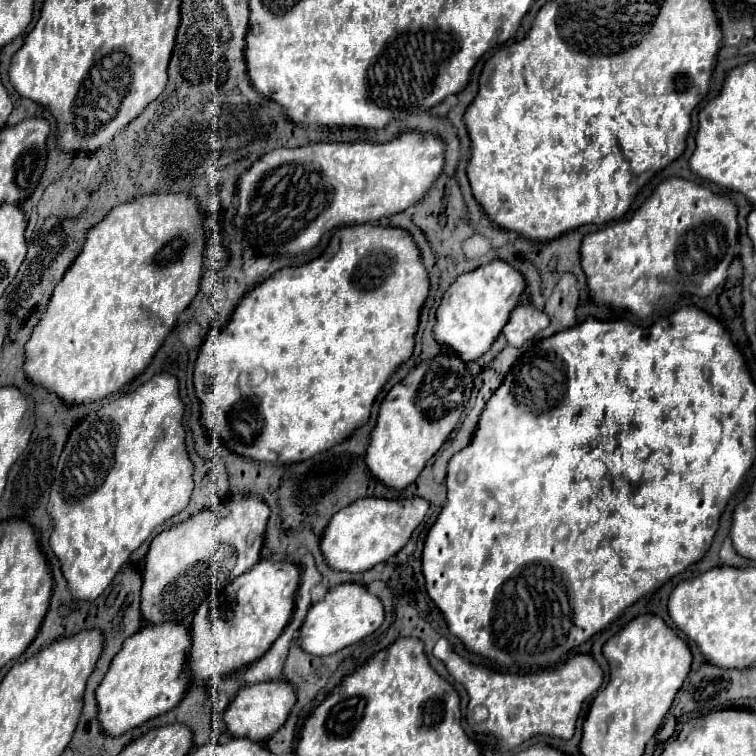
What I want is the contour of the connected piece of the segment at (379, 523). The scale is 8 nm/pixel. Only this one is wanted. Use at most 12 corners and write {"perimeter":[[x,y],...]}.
{"perimeter":[[421,496],[359,498],[327,524],[335,570],[395,556],[429,510]]}

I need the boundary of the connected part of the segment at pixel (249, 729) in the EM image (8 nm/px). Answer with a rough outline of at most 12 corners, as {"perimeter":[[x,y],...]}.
{"perimeter":[[261,682],[225,710],[231,736],[265,742],[297,702],[295,686]]}

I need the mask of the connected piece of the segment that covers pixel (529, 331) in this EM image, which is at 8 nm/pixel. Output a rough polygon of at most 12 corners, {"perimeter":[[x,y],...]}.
{"perimeter":[[523,302],[503,328],[507,344],[523,346],[549,326],[549,316]]}

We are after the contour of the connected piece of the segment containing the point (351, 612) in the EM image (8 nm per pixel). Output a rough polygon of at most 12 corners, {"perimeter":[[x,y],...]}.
{"perimeter":[[339,584],[315,602],[299,644],[327,656],[373,634],[381,600]]}

